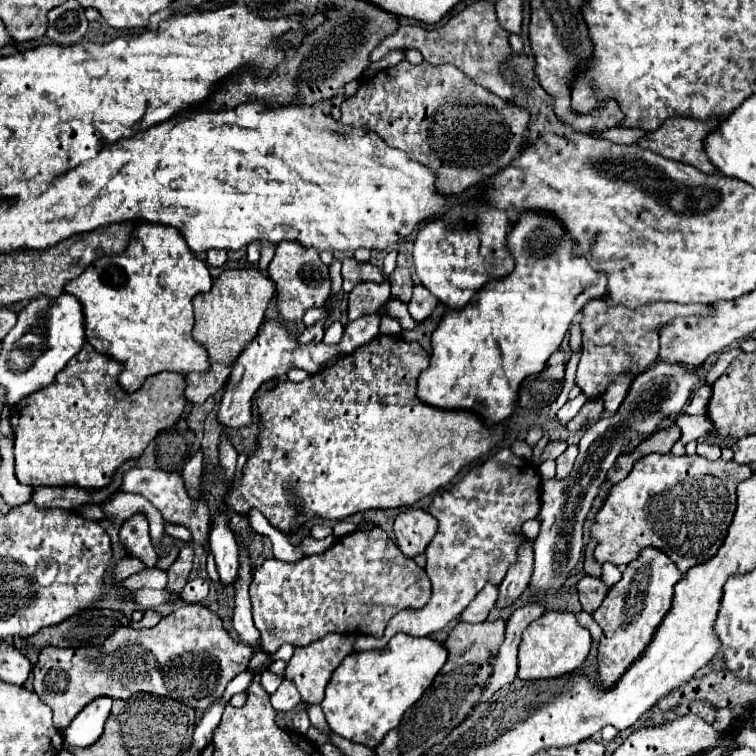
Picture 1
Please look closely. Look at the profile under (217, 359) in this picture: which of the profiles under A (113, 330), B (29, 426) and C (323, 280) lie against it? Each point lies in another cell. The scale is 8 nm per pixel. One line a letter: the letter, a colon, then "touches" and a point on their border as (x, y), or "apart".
A: touches (192, 330)
B: touches (185, 387)
C: touches (270, 279)

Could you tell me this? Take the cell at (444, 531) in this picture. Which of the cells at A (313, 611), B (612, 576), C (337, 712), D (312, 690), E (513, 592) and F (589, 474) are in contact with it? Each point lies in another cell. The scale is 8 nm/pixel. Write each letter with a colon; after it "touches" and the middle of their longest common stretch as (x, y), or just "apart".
A: touches (402, 610)
B: apart
C: touches (391, 638)
D: touches (353, 643)
E: touches (514, 564)
F: touches (540, 498)

